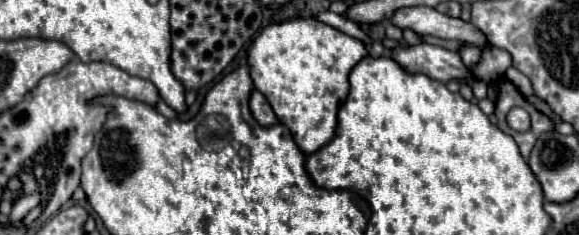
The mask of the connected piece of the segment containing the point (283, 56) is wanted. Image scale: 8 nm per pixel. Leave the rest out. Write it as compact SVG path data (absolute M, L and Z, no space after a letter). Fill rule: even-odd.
M293 17L279 23L271 23L247 47L247 63L253 87L265 95L277 119L289 127L293 141L305 155L315 153L319 147L327 145L333 139L337 127L337 109L349 91L349 81L347 81L349 71L365 55L367 49L361 41L333 29L327 23L321 23L315 17Z

